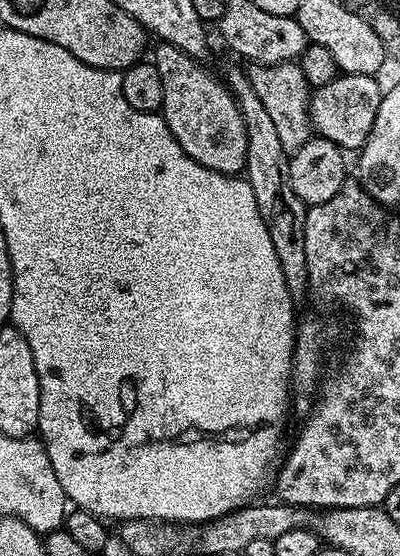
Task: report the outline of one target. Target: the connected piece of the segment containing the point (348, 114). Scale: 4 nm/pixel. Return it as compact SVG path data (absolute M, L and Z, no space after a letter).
M340 73L329 84L314 87L309 103L314 133L320 138L328 138L344 152L362 150L383 99L384 87L379 86L379 80L370 74Z

